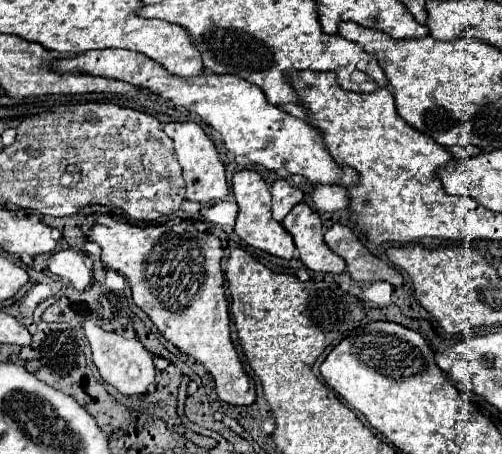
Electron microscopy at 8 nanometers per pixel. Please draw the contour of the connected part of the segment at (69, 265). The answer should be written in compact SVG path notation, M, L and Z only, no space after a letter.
M72 249L54 253L48 259L48 269L60 279L74 285L74 289L86 289L92 283L92 269L86 265L84 255Z

